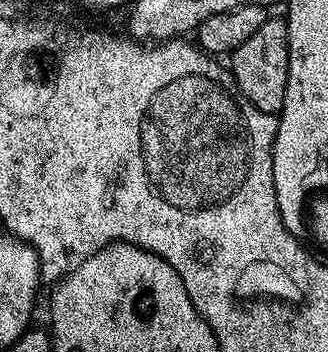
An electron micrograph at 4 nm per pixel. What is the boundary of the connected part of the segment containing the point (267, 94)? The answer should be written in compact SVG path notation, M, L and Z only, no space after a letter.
M269 16L267 21L242 43L230 55L232 77L236 80L236 88L240 94L258 111L279 114L284 96L286 95L286 79L288 78L288 64L290 51L288 50L288 22L283 16Z

